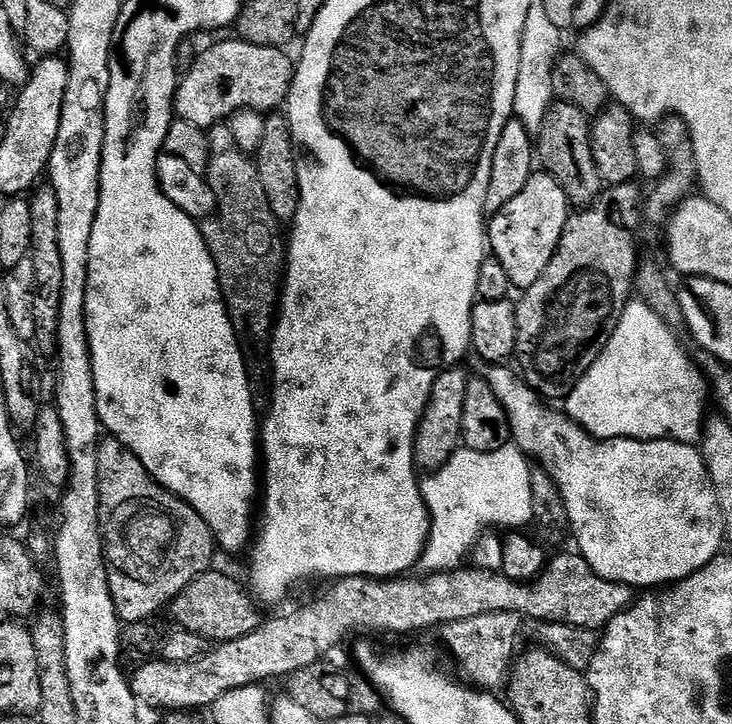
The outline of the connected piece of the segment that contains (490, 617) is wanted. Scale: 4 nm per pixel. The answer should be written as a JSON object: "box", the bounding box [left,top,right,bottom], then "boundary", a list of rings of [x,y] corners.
{"box":[442,612,521,690],"boundary":[[[495,612],[478,614],[478,618],[466,618],[462,622],[450,622],[443,625],[442,633],[449,650],[456,655],[461,670],[473,685],[484,690],[500,690],[509,683],[510,673],[521,651],[520,624],[521,617],[512,612]]]}

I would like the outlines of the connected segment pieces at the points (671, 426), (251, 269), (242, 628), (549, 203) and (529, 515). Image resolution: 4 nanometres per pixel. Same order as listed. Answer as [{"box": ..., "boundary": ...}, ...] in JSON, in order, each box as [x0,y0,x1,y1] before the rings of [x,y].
[{"box":[566,298,706,445],"boundary":[[[639,298],[629,299],[624,306],[624,313],[614,330],[614,334],[608,339],[608,344],[600,351],[600,356],[594,363],[585,370],[583,376],[571,385],[572,393],[568,396],[568,408],[566,414],[575,424],[590,433],[595,440],[676,440],[680,444],[695,445],[701,439],[702,429],[706,424],[704,416],[704,386],[706,390],[706,376],[692,365],[692,360],[688,357],[686,349],[680,345],[678,337],[672,333],[673,325],[669,321],[662,319],[656,311]]]},{"box":[203,122,286,345],"boundary":[[[224,122],[217,124],[208,132],[208,138],[212,143],[212,157],[209,159],[206,179],[216,195],[216,211],[203,225],[204,240],[212,251],[220,275],[220,289],[224,291],[224,302],[228,305],[228,313],[232,315],[232,324],[247,343],[249,340],[252,344],[267,345],[278,319],[286,271],[286,240],[283,235],[280,237],[282,224],[270,206],[270,198],[266,198],[266,186],[262,186],[255,159],[236,145],[229,125]]]},{"box":[170,570,262,642],"boundary":[[[209,570],[194,577],[184,590],[170,604],[172,616],[180,623],[185,632],[193,632],[204,636],[210,642],[227,642],[237,640],[254,630],[262,623],[261,605],[255,595],[247,587],[244,588],[232,576],[224,572]]]},{"box":[487,171,570,290],"boundary":[[[537,171],[522,194],[502,206],[487,225],[491,255],[506,268],[513,289],[526,290],[542,278],[568,228],[570,201],[562,186],[547,172]]]},{"box":[419,446,534,574],"boundary":[[[465,446],[456,451],[446,466],[431,473],[428,481],[425,479],[420,485],[420,493],[428,505],[430,531],[419,567],[428,574],[450,572],[467,561],[464,559],[468,551],[479,542],[484,528],[520,530],[523,524],[534,520],[533,469],[529,457],[515,446],[494,450],[493,453],[478,453]]]}]

